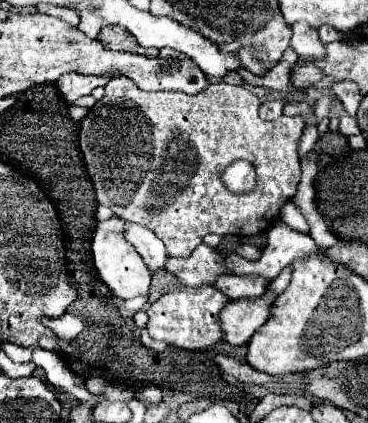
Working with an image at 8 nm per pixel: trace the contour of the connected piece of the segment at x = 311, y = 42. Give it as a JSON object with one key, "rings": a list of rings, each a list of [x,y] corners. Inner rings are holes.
{"rings":[[[294,24],[292,26],[292,48],[296,50],[296,54],[298,54],[298,50],[306,50],[306,58],[308,60],[322,60],[326,56],[326,48],[320,42],[318,32],[314,28],[310,28],[308,24]]]}

